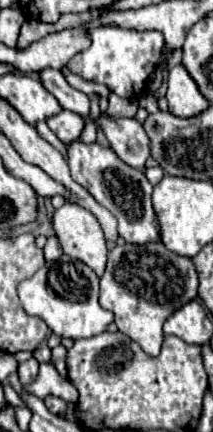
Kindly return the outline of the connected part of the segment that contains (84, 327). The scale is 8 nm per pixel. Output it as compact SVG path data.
M62 255L56 261L46 261L30 279L24 279L18 285L18 299L28 315L40 317L60 339L76 341L102 333L114 321L114 313L100 307L98 291L98 275L86 263Z

